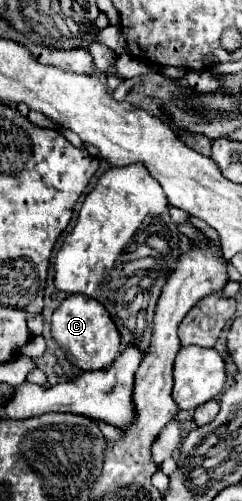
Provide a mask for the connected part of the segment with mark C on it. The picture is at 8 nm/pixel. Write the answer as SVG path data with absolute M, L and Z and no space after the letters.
M68 296L52 314L50 320L52 340L62 348L66 360L84 372L96 372L108 368L116 356L120 356L120 334L112 318L108 316L102 304L96 300L88 300L86 296Z

